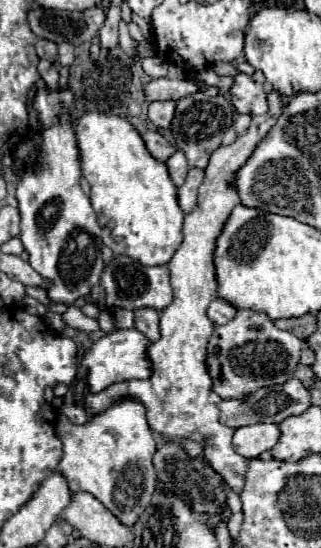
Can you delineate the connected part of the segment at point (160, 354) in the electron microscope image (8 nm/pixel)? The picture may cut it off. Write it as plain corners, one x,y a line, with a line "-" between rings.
269,93
269,111
265,115
253,115
251,127
245,135
237,137
235,143
227,147
215,149
211,155
209,165
205,167
205,179
197,193
197,207
185,215
183,223
183,243
175,251
173,259
167,263
169,279
173,287
173,303
161,311
161,337
147,347
147,357
153,365
153,373
149,379
143,381
123,381
107,387
101,393
87,393
83,399
83,407
87,415
99,415
109,409
113,403
123,399
139,401
147,409
149,427
165,437
185,437
197,441
203,447
203,457
211,463
211,467
223,475
227,485
241,493
245,485
245,473
249,459
241,457
233,451
231,437
233,427
221,425
219,421
219,395
211,393
211,377
207,377
207,367
203,365
207,337
211,337
211,321
207,317
207,305
217,295
217,281
215,281
215,265
213,265
213,251
215,251
215,237
219,237
229,213
237,207
239,195
235,193
233,177
235,169
251,157
251,149
267,135
271,125
275,125
283,105
279,101
279,93

